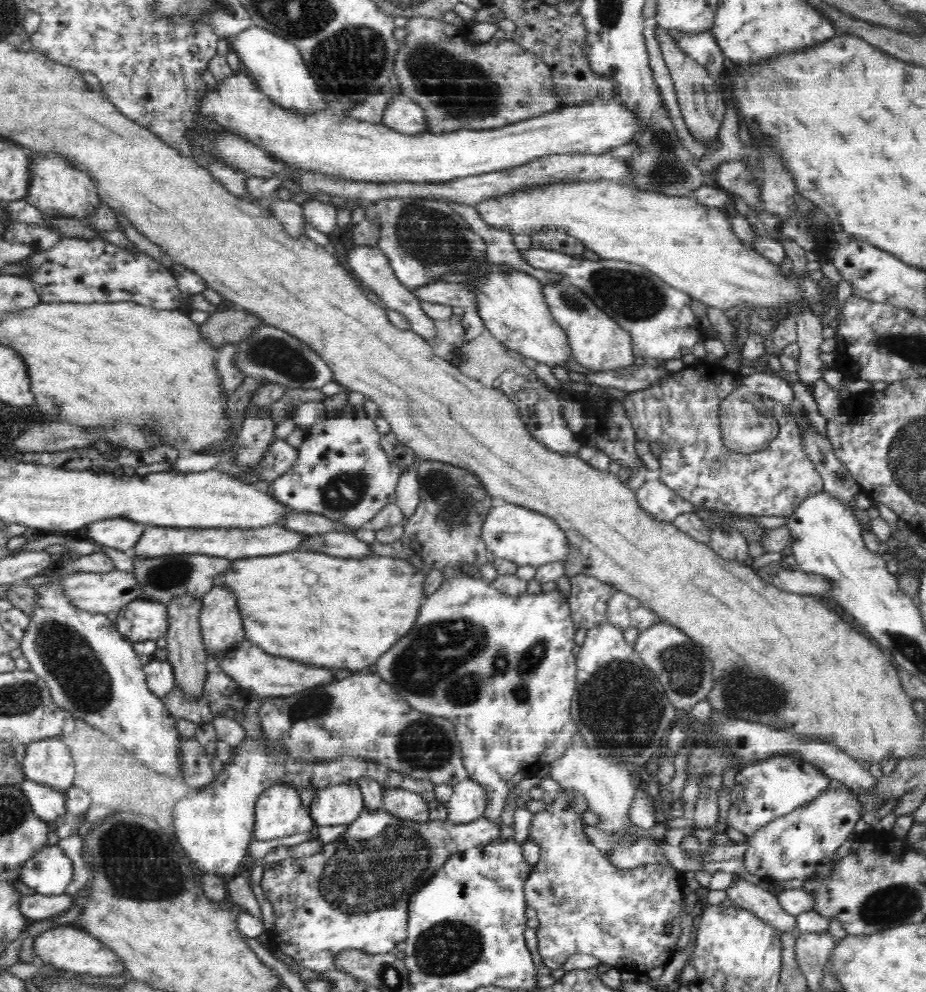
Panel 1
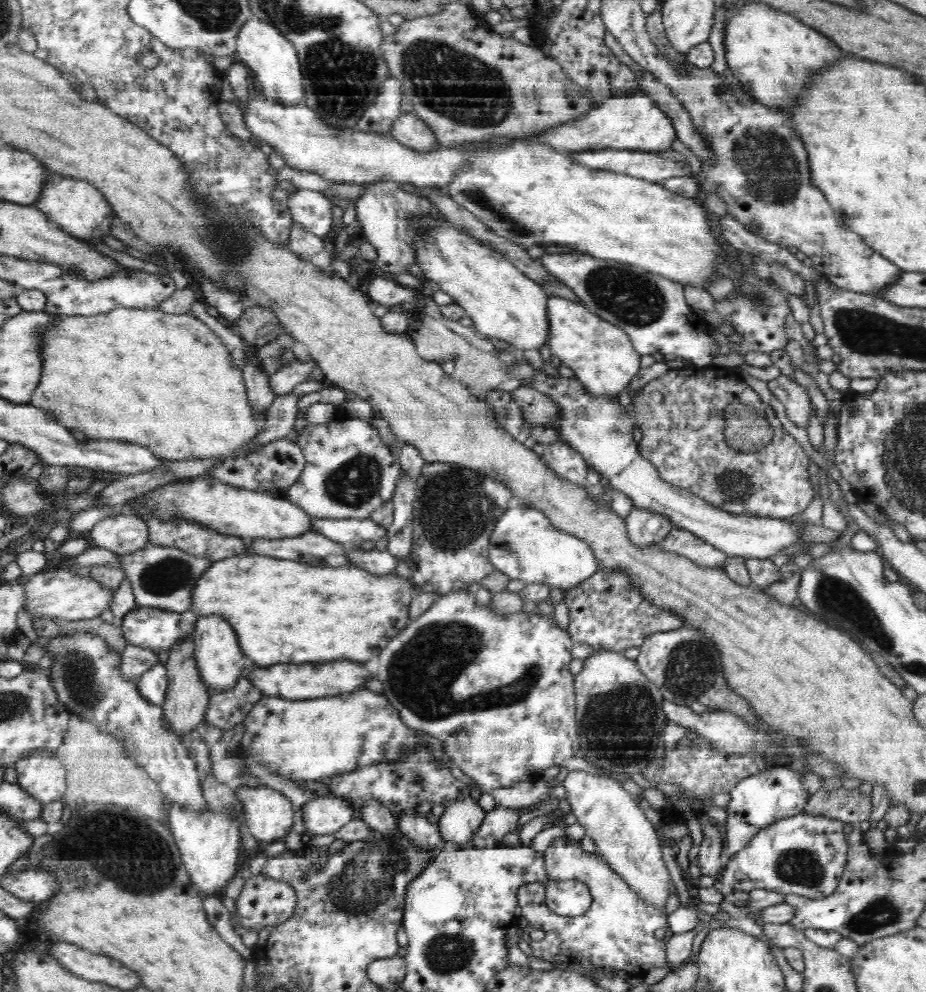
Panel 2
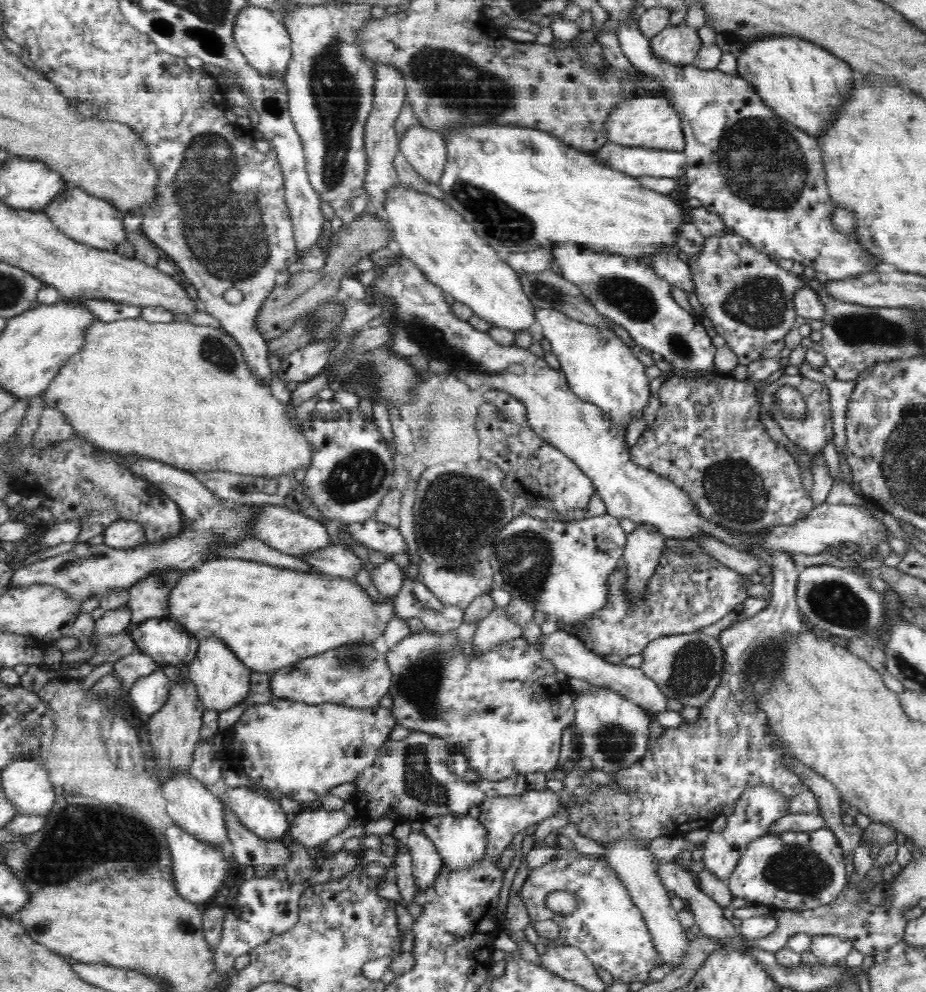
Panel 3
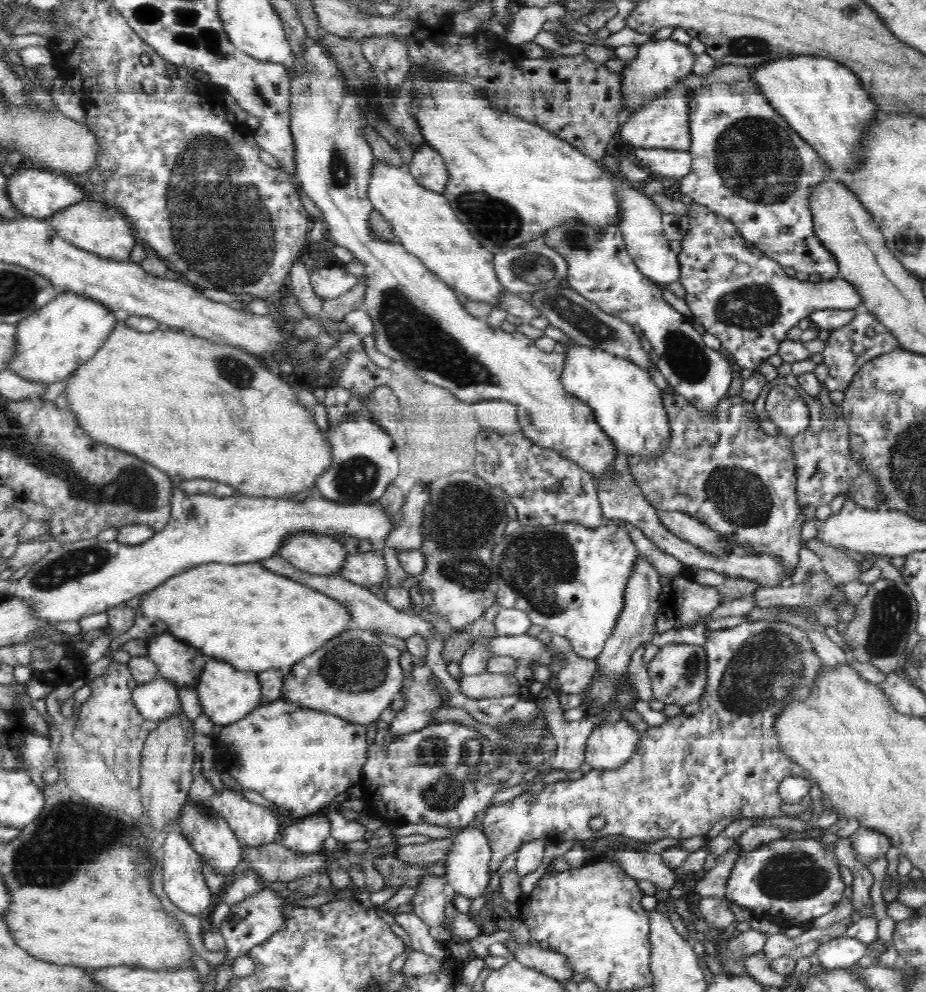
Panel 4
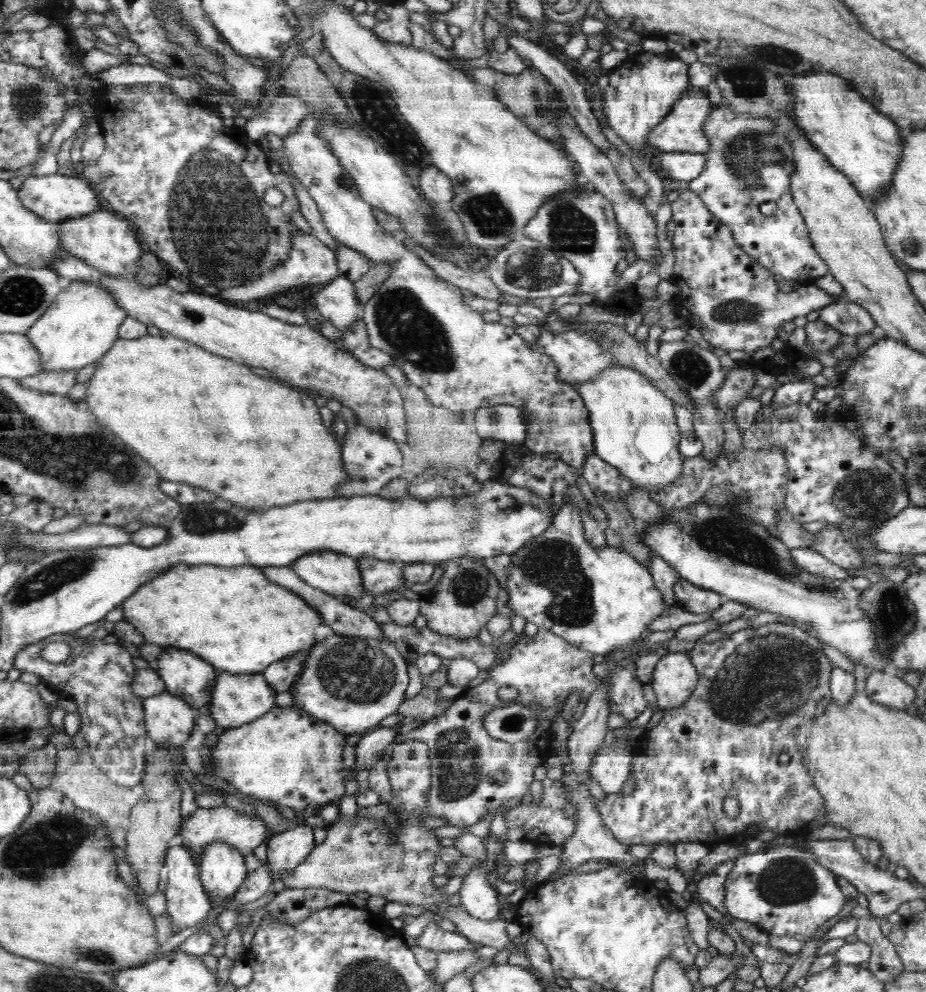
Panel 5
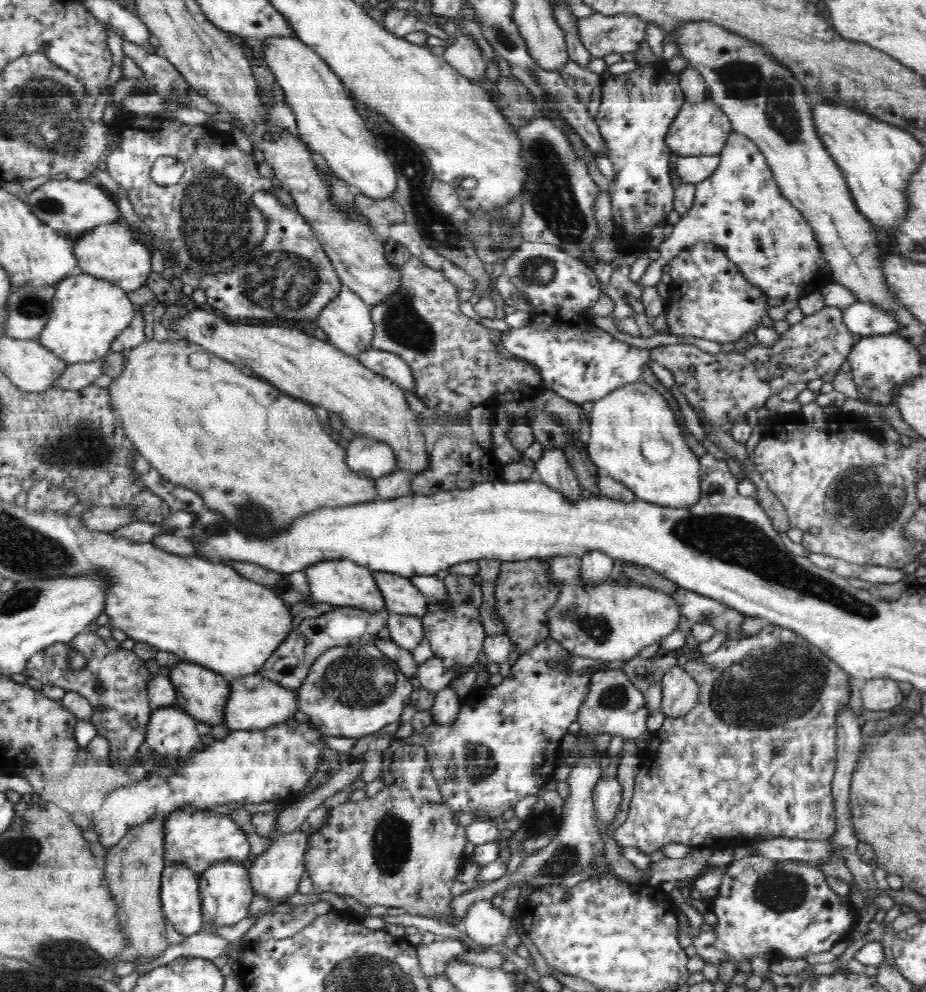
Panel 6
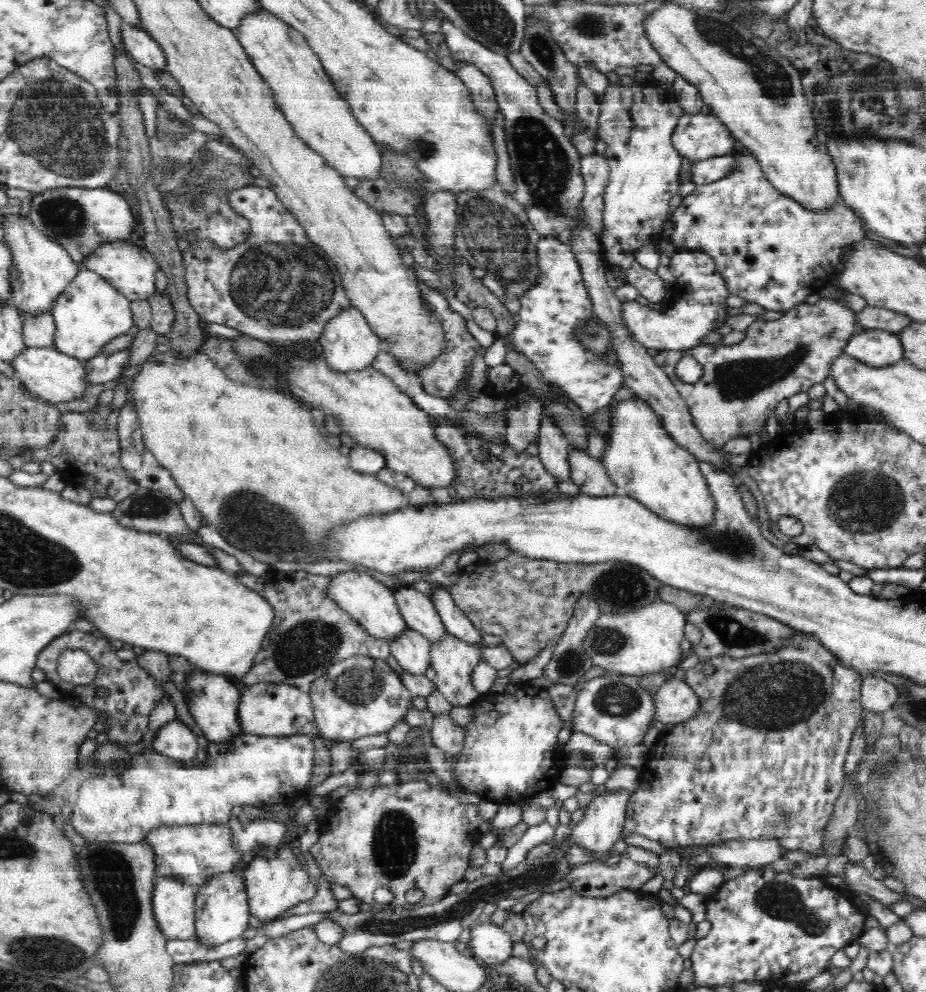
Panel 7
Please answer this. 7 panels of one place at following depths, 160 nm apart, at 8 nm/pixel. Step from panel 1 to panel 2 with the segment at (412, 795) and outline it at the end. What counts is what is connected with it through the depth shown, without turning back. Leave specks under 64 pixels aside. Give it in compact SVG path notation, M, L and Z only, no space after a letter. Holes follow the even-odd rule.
M410 808L410 810L398 813L399 831L423 849L436 848L442 842L438 824L430 824L426 817L415 816L415 809Z

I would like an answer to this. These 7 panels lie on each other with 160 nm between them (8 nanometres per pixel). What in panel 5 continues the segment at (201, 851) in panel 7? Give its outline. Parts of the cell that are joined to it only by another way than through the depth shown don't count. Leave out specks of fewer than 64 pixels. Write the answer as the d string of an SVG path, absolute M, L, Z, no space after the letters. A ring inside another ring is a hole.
M222 805L216 806L216 808L198 807L195 812L182 820L179 834L182 836L182 846L186 849L191 848L194 854L201 855L204 852L204 846L210 844L212 840L222 840L247 855L264 842L266 824L262 822L262 819L250 818L248 814L238 814L231 807L222 808Z

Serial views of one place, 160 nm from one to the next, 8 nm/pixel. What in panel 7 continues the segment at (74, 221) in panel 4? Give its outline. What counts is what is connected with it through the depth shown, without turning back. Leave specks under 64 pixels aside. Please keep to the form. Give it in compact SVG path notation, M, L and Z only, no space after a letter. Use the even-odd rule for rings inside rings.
M114 240L108 244L100 244L81 261L88 270L104 277L116 290L120 291L130 302L134 300L149 300L150 296L156 292L154 276L159 269L154 256L143 247L130 242L129 240Z

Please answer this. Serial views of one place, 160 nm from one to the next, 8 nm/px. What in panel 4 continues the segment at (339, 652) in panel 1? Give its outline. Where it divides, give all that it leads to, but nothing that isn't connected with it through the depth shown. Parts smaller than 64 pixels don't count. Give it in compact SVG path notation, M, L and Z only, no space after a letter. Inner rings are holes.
M208 563L200 568L192 568L182 574L168 578L166 582L143 595L140 608L134 609L135 622L126 632L114 635L110 641L107 654L100 660L86 664L84 676L86 682L104 674L104 670L113 661L113 653L130 639L147 640L158 632L168 632L178 640L184 640L196 648L200 648L206 656L220 656L220 660L228 660L234 668L255 673L292 666L294 662L306 658L314 650L318 650L326 640L334 639L348 628L351 610L343 602L308 588L290 578L278 576L263 568L260 563L222 564Z

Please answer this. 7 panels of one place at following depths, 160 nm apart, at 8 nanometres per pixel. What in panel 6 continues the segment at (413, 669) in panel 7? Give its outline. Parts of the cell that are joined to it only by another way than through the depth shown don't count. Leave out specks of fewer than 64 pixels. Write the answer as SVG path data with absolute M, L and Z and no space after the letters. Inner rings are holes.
M389 613L387 627L390 639L408 652L412 653L412 650L424 640L422 619L418 617Z

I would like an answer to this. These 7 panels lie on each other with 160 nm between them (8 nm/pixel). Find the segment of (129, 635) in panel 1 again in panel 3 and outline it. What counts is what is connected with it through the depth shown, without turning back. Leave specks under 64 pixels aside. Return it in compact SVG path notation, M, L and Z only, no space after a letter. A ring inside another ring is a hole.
M164 618L149 619L138 625L130 624L130 637L137 648L162 666L188 664L196 658L198 644L176 621Z

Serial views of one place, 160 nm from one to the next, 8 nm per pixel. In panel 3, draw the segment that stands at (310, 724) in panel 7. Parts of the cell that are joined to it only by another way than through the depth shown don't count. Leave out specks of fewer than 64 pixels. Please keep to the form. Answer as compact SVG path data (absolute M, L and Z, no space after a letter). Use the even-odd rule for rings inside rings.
M216 638L198 642L196 658L186 664L189 667L190 681L196 686L196 693L202 701L205 710L215 710L217 713L226 712L246 700L251 688L253 670L246 668L228 648Z

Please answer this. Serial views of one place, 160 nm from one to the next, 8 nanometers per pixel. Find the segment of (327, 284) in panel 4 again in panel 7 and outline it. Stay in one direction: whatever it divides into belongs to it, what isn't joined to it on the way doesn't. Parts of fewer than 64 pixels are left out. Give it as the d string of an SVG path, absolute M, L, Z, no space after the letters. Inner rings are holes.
M351 304L344 312L340 312L338 316L330 320L318 342L322 346L327 364L336 372L358 372L368 368L376 360L376 356L386 348L367 325L364 315Z

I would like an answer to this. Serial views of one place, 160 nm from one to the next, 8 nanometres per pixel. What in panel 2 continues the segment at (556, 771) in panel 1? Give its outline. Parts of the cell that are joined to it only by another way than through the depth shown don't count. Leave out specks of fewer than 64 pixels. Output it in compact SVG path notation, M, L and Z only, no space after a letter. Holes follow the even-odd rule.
M570 770L568 778L562 782L567 792L567 801L571 810L578 819L580 826L586 830L585 834L596 844L597 854L602 857L610 868L618 875L622 876L626 883L632 889L635 889L646 900L648 904L654 904L655 908L664 908L666 900L670 893L668 884L670 884L670 873L666 867L666 862L662 859L662 848L660 839L657 835L657 829L648 822L642 809L634 804L634 799L614 778L604 778L604 776L594 776L586 774L581 770Z

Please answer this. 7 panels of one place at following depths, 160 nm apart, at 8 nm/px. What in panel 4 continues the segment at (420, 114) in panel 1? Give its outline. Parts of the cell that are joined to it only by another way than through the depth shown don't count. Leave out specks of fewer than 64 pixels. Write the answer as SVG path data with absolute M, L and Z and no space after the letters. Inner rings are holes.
M424 142L420 149L413 153L407 169L416 182L431 190L443 194L448 182L448 171L441 154Z

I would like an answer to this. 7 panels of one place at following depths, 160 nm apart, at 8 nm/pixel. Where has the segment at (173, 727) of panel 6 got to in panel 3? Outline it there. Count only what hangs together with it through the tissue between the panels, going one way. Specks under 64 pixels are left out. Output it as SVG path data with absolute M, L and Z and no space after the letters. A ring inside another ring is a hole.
M162 668L152 671L150 675L144 676L134 682L130 688L130 702L142 712L151 716L156 714L166 704L172 683L166 677Z

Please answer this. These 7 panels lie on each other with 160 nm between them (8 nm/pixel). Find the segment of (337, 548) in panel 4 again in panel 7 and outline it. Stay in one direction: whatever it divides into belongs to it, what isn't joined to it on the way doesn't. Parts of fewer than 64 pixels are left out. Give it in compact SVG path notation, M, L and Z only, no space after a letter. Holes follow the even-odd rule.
M352 570L331 576L328 586L324 588L326 597L334 599L354 621L358 621L371 636L380 637L389 645L404 630L407 630L404 618L397 608L397 601L390 588L364 572Z

